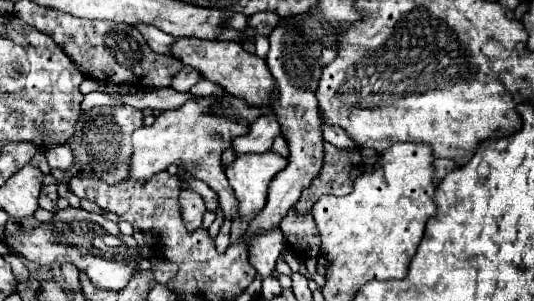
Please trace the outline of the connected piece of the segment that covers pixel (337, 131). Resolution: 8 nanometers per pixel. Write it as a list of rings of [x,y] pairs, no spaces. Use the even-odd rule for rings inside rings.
[[[322,122],[322,136],[324,136],[326,142],[330,142],[330,144],[334,144],[334,146],[340,146],[340,148],[344,148],[344,146],[356,146],[356,144],[346,136],[346,132],[344,132],[342,128],[332,126],[332,124],[326,124],[326,122]]]

